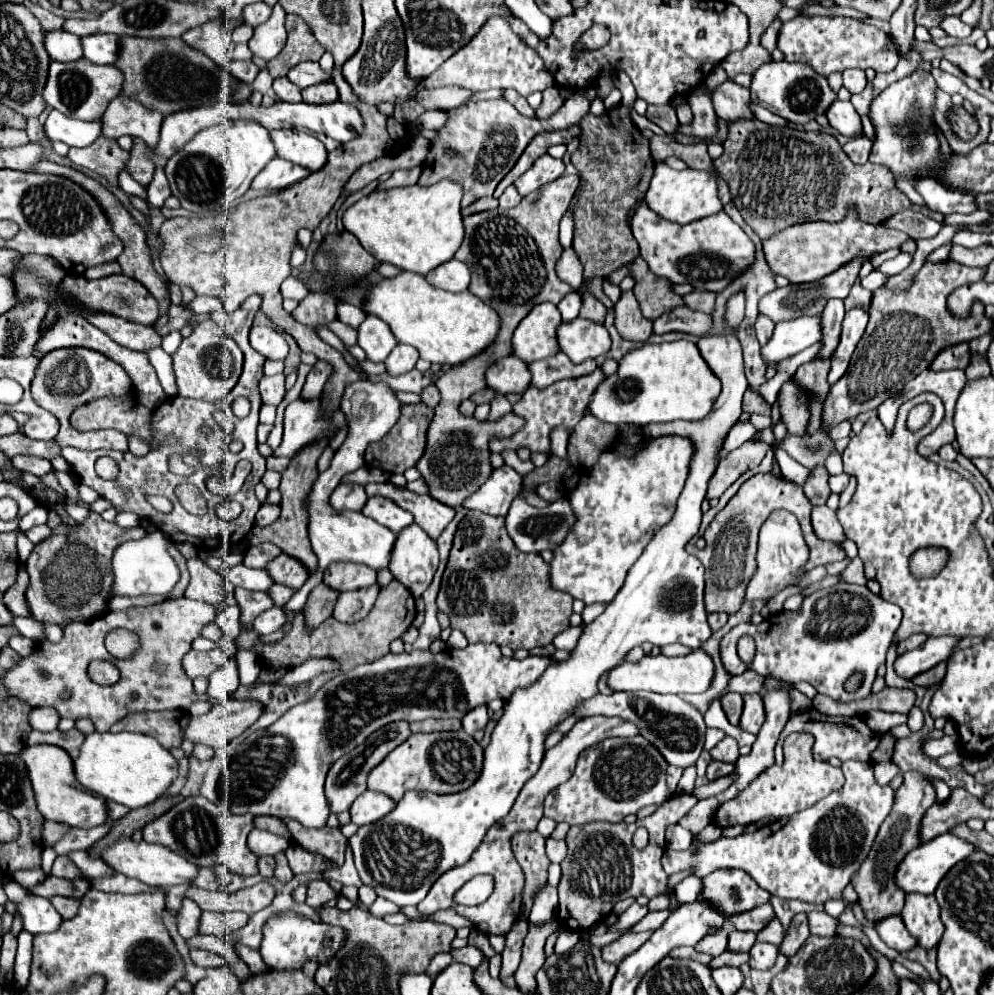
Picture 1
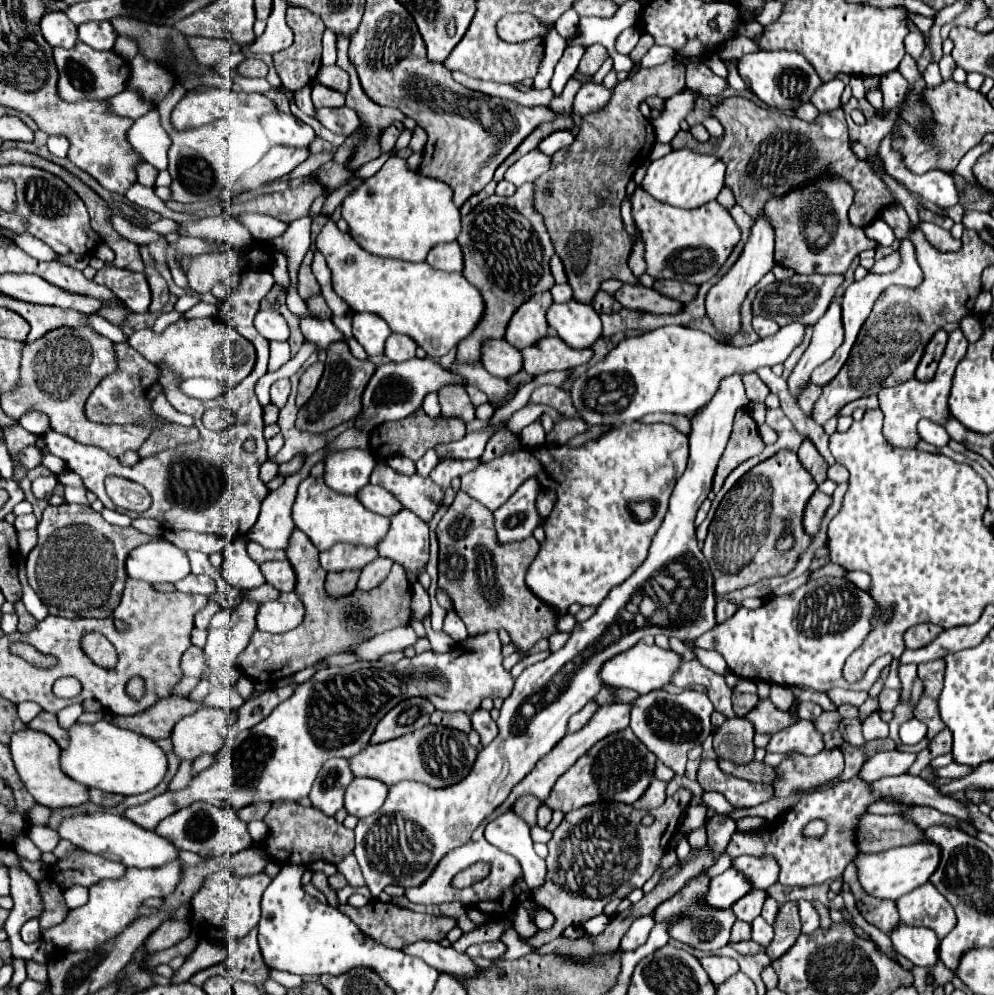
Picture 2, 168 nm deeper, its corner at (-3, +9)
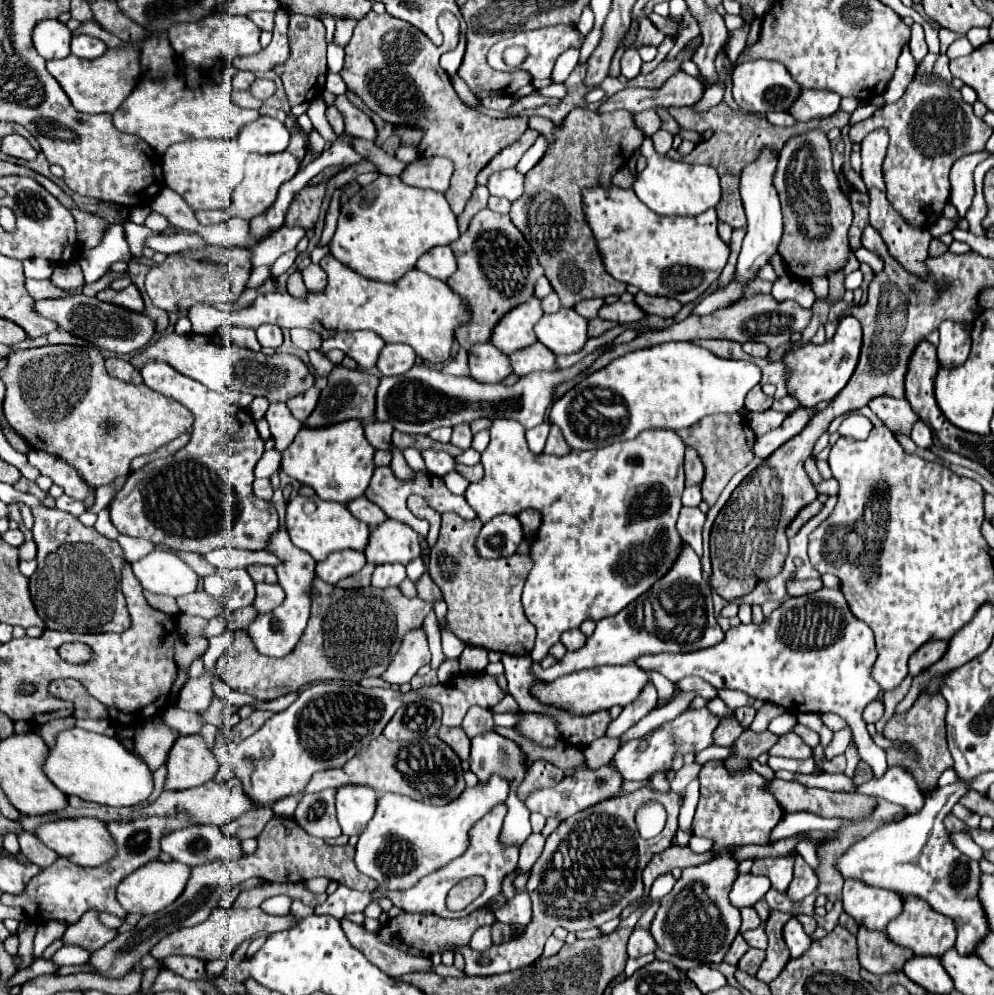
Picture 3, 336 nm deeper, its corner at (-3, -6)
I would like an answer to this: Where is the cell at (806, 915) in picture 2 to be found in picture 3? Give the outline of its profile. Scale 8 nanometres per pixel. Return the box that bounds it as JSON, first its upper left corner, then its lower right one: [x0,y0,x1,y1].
[783,917,811,957]

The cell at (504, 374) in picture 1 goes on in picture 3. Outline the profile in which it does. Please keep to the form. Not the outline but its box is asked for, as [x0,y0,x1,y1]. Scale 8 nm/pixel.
[469,343,513,383]

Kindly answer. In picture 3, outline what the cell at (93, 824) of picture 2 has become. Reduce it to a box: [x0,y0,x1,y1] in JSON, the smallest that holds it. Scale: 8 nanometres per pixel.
[35,817,117,867]

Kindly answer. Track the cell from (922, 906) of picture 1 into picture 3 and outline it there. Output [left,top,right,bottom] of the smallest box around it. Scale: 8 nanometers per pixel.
[887,895,955,955]

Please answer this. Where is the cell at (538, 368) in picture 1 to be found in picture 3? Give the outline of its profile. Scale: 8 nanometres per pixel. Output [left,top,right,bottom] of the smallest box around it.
[509,343,557,377]

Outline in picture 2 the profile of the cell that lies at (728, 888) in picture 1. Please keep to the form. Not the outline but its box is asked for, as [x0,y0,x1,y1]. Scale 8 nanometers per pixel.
[733,856,779,890]

